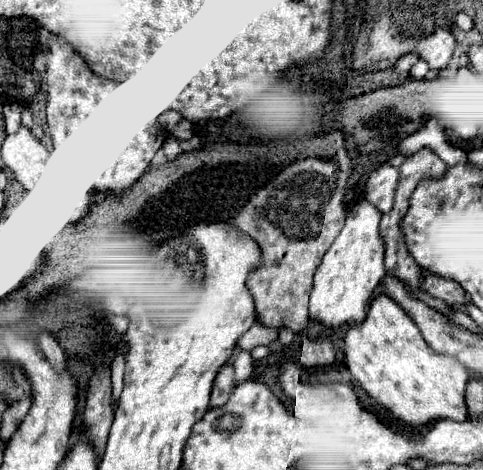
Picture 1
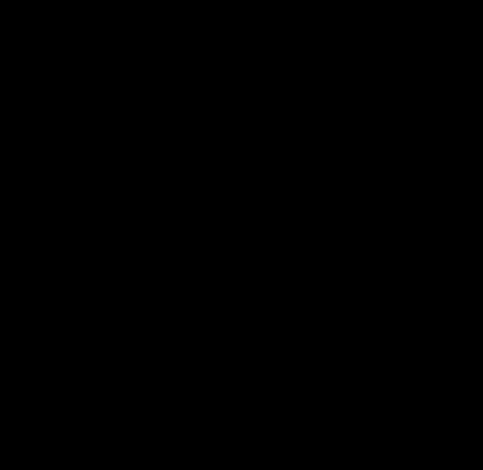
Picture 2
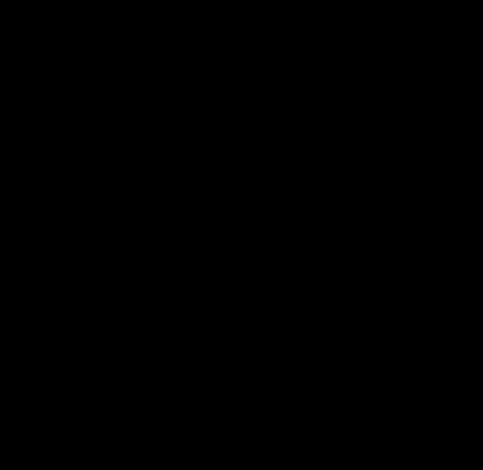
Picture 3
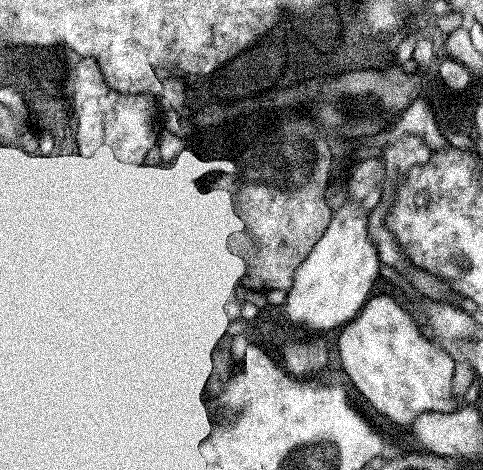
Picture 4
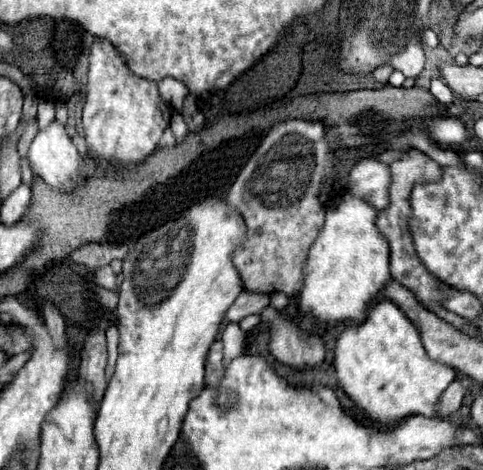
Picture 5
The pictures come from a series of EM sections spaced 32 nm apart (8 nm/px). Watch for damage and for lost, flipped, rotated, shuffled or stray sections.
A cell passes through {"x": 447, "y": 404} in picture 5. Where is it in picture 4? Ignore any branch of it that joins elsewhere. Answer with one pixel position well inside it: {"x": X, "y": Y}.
{"x": 465, "y": 375}

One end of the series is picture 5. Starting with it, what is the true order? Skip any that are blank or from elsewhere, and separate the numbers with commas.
5, 1, 4

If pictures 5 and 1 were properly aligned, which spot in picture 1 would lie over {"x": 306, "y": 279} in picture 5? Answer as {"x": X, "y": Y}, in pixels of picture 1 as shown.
{"x": 316, "y": 285}

